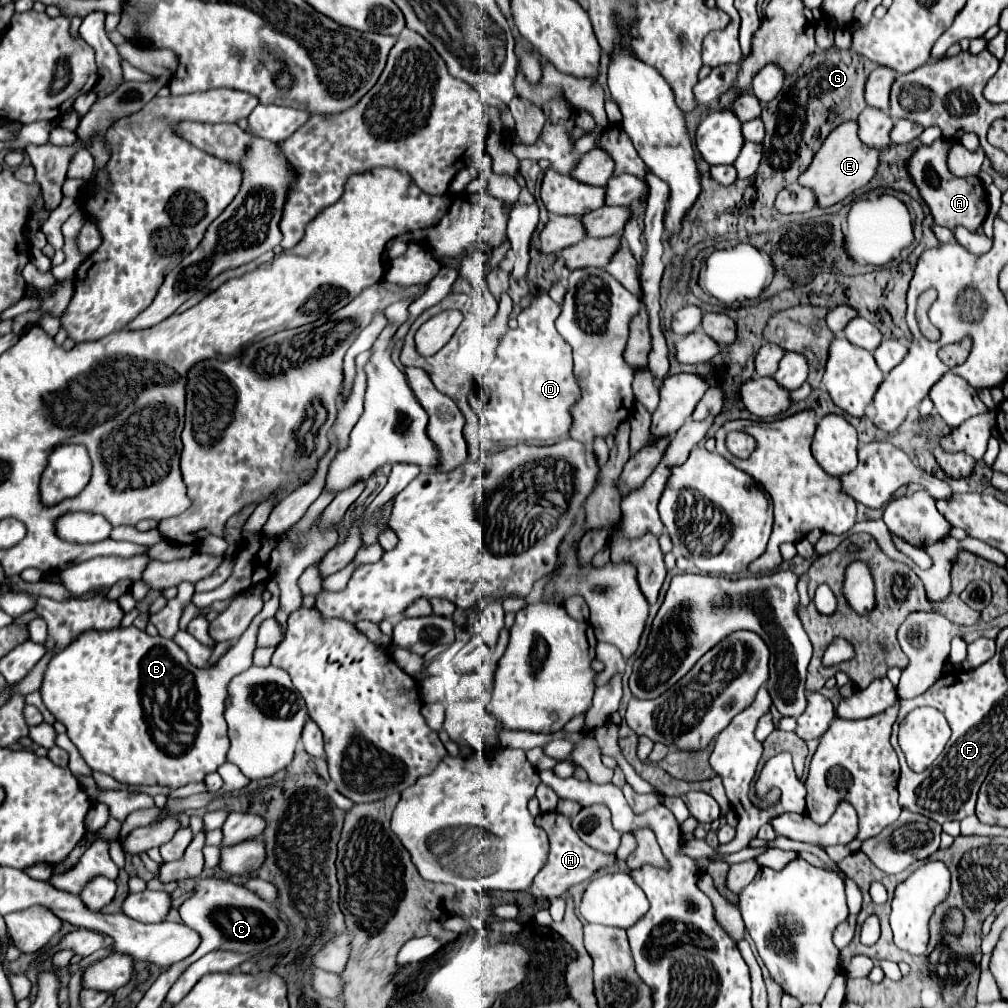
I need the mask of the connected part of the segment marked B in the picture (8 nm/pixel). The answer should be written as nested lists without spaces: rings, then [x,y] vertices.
[[[277,577],[267,581],[267,589],[271,591],[271,599],[263,605],[261,613],[255,615],[237,645],[221,657],[221,663],[209,669],[189,665],[187,655],[171,639],[159,635],[149,637],[135,627],[87,631],[49,661],[41,685],[43,701],[55,719],[67,725],[67,735],[93,771],[111,775],[115,781],[127,785],[167,785],[177,789],[187,783],[201,783],[205,775],[217,771],[227,761],[229,737],[225,729],[225,685],[229,685],[235,673],[243,673],[253,665],[259,623],[273,617],[279,609]]]

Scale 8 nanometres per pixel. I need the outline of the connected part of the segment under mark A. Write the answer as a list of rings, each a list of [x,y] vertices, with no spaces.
[[[945,137],[937,139],[933,145],[921,145],[915,155],[909,159],[909,173],[915,181],[915,185],[921,191],[921,197],[931,207],[931,215],[937,225],[955,229],[957,225],[977,231],[977,227],[985,221],[989,215],[989,201],[987,191],[979,177],[957,177],[947,167],[947,153],[951,149],[953,141],[945,141]]]

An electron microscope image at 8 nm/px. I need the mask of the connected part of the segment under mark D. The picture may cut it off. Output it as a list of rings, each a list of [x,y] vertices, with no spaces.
[[[539,293],[531,303],[519,313],[517,329],[507,329],[505,337],[499,341],[493,367],[483,377],[483,389],[489,393],[489,403],[481,411],[481,423],[485,427],[487,439],[491,441],[549,441],[561,439],[567,435],[571,425],[569,407],[579,397],[579,385],[573,377],[573,359],[569,343],[557,333],[555,319],[559,317],[561,307],[547,295]]]

